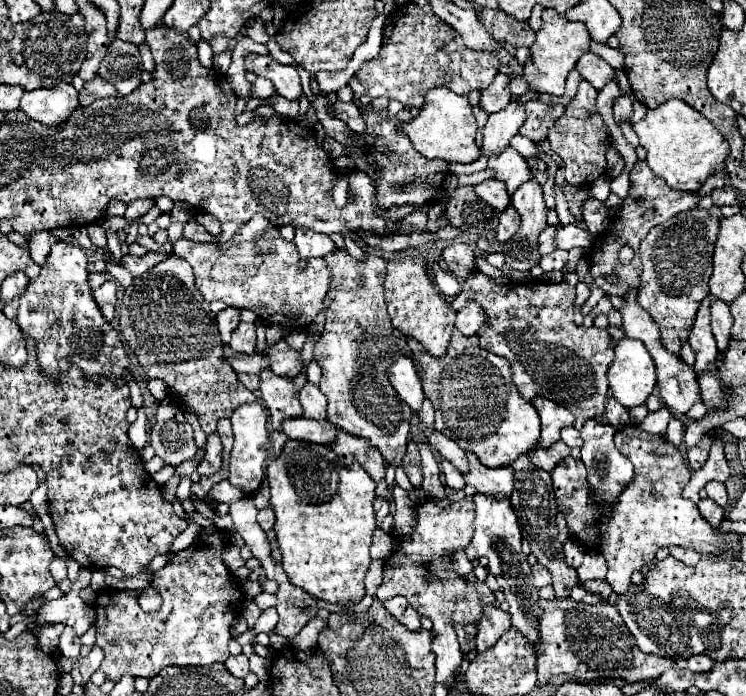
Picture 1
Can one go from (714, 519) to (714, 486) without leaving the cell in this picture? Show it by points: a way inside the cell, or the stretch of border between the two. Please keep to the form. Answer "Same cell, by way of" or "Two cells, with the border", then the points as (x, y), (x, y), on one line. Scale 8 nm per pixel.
Two cells, with the border (708, 498), (712, 499), (717, 505), (720, 505), (721, 507), (727, 509)

